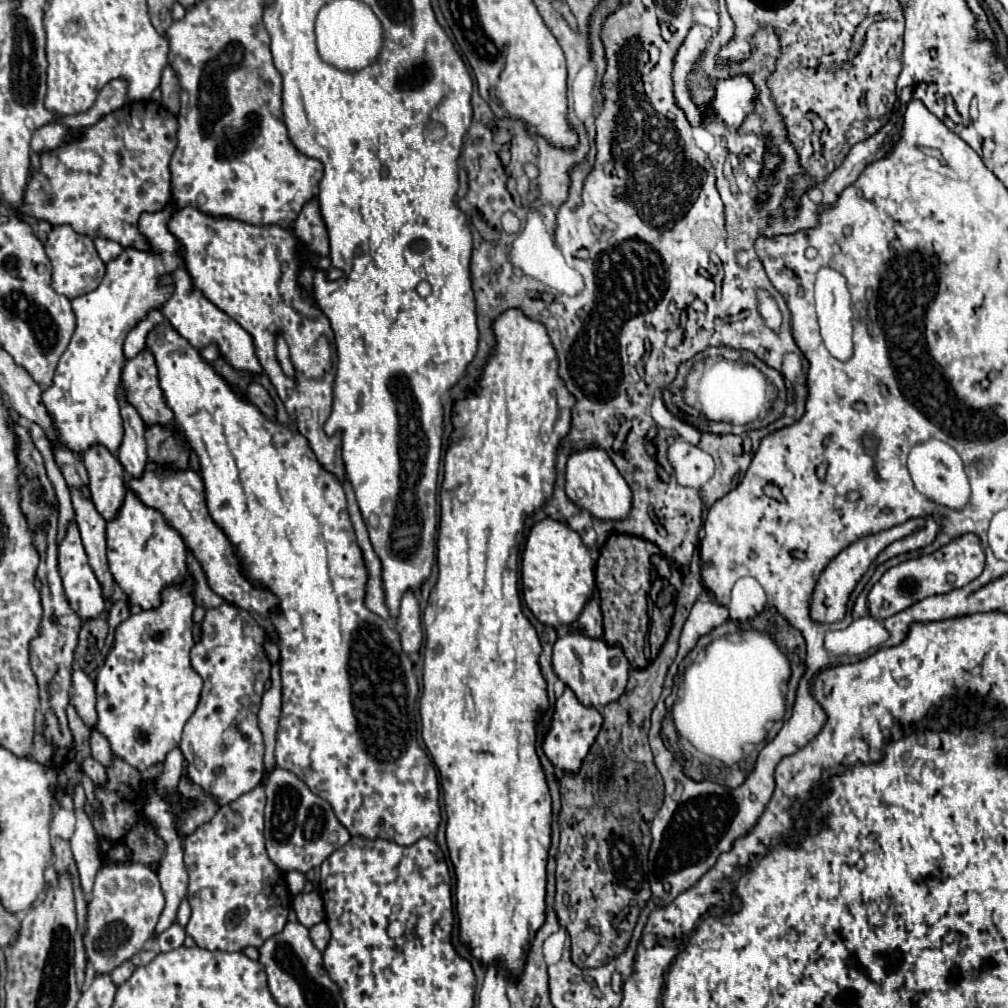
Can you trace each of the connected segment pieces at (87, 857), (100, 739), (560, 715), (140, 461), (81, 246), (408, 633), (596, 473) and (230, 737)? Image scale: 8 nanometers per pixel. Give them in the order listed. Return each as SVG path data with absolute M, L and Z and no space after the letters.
M78 782L74 788L74 814L76 814L76 832L74 838L70 840L72 844L72 854L78 866L78 874L80 874L80 884L86 896L90 896L92 886L94 886L94 878L96 872L102 866L102 860L98 856L98 842L94 836L94 828L90 824L90 820L86 820L86 812L82 812L86 802L84 796L84 788Z
M92 728L92 732L90 732L90 752L92 752L94 760L98 760L104 766L108 766L110 760L112 760L110 744L108 744L106 736L100 734L96 728Z
M566 688L562 698L556 700L552 730L546 734L546 740L542 744L548 760L562 772L570 772L570 774L580 772L580 766L582 766L586 754L590 752L590 748L602 728L602 722L604 722L604 718L596 708L586 708L584 704L578 702L574 692L570 688Z
M120 388L120 412L124 420L124 440L118 448L118 460L122 462L128 476L140 478L148 462L144 424L138 412L134 412L134 408L130 408L126 400L122 400L122 388Z
M60 224L60 226L52 228L44 248L52 262L52 288L58 294L74 300L74 298L98 288L98 284L102 280L102 272L104 272L104 262L100 260L90 236L74 232L68 224Z
M408 590L402 598L400 612L396 618L396 632L402 636L402 648L406 654L420 650L422 624L420 624L420 608L414 590Z
M584 450L568 458L566 494L580 510L590 512L598 520L624 520L632 510L632 490L602 450Z
M224 602L218 608L210 608L202 620L202 638L192 648L192 666L202 676L204 688L200 702L184 726L180 748L188 760L188 776L192 782L208 790L218 804L230 804L238 796L256 788L262 780L262 758L264 758L264 740L258 728L258 710L264 694L264 684L270 678L270 660L264 650L266 634L252 618L250 612Z

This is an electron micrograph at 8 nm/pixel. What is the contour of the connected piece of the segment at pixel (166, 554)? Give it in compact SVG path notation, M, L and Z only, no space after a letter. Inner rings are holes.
M132 490L126 492L118 516L106 522L106 534L110 572L132 604L140 608L154 608L162 588L186 576L186 546L182 536L158 510L142 504Z

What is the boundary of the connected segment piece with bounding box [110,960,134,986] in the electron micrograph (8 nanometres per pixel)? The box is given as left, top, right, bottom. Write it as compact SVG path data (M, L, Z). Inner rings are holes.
M126 960L126 962L122 962L110 976L112 976L112 980L114 980L114 984L116 986L120 986L120 984L124 984L128 978L130 978L130 974L134 972L134 964L130 962L130 960Z

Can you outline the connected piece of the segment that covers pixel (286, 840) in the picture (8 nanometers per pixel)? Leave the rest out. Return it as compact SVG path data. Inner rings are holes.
M276 768L266 780L266 798L266 850L282 872L308 872L318 868L334 850L350 840L350 832L340 824L332 806L310 792L310 788L292 772Z

